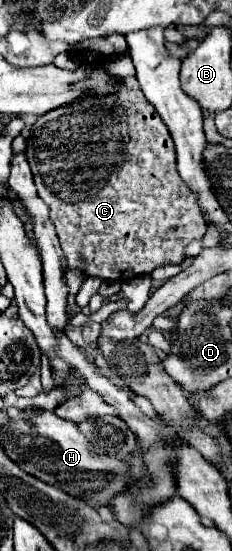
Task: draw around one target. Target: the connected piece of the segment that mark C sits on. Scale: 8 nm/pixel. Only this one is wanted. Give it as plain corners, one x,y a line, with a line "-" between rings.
119,83
117,89
113,93
107,95
83,95
81,99
75,99
69,105
63,105
59,109
53,109
51,113
45,113
41,117
37,117
37,121
33,123
31,135
27,139
27,149
25,149
27,161
31,165
33,171
33,179
37,185
37,193
39,197
49,205
49,217
57,229
61,249
65,253
67,259
67,271
79,271
85,277
101,277
103,281
129,281
133,277
139,275
149,275
155,267
161,267
165,263
181,263
185,257
185,245
193,239
199,239
205,235
205,219
201,217
201,209
197,205
197,195
187,187
187,183
179,177
177,173
177,157
175,157
175,145
173,139
169,135
167,125
161,121
161,117
157,117
157,111
153,109
153,105
149,105
149,101
145,99
141,89
133,89
127,87
125,83

